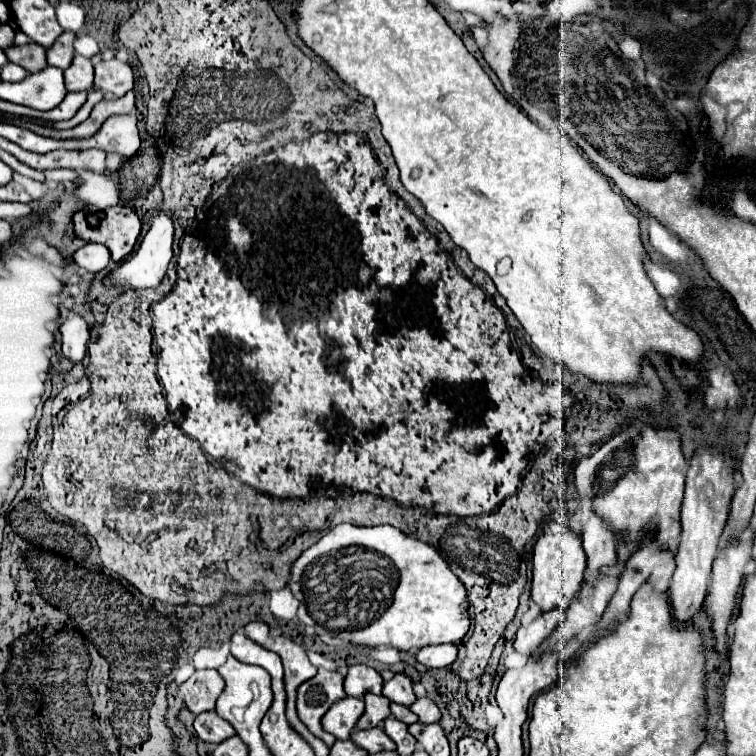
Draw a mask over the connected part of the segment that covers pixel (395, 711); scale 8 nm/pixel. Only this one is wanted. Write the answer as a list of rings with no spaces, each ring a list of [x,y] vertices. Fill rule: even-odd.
[[[391,704],[391,716],[405,722],[405,724],[415,724],[417,722],[417,716],[409,708],[399,706],[399,704]]]

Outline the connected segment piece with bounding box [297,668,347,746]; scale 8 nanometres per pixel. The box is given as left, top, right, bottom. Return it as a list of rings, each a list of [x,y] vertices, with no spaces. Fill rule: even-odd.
[[[319,668],[311,682],[303,682],[297,690],[297,712],[301,722],[327,746],[331,746],[337,738],[321,728],[321,718],[337,700],[343,700],[345,696],[343,676],[323,668]]]

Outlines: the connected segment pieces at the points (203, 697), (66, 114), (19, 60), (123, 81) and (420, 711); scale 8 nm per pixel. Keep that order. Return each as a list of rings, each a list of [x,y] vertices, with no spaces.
[[[197,670],[187,682],[179,686],[185,706],[197,716],[215,708],[217,696],[223,692],[225,682],[217,670]]]
[[[69,92],[67,96],[65,96],[65,100],[57,106],[57,108],[53,108],[53,110],[47,110],[47,112],[39,112],[39,110],[31,110],[31,112],[25,112],[23,110],[23,114],[33,114],[33,116],[37,116],[37,118],[43,118],[43,120],[51,120],[51,122],[55,122],[55,120],[67,120],[67,118],[71,118],[81,106],[83,106],[83,102],[87,100],[87,92]]]
[[[9,46],[5,48],[5,56],[9,62],[19,64],[21,68],[25,68],[27,72],[39,72],[47,66],[45,58],[43,58],[45,50],[43,46]]]
[[[101,60],[95,66],[95,88],[111,92],[113,96],[125,96],[133,90],[133,70],[129,64],[119,60]]]
[[[417,698],[415,704],[411,706],[411,710],[419,716],[419,722],[423,722],[423,724],[435,724],[441,718],[439,708],[429,698]]]

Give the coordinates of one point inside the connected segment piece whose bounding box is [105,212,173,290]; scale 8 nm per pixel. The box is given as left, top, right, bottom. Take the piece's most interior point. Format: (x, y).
(145, 268)

